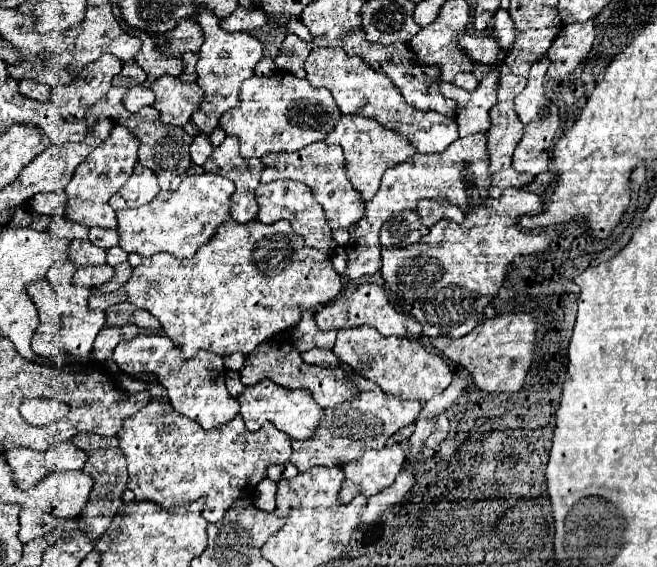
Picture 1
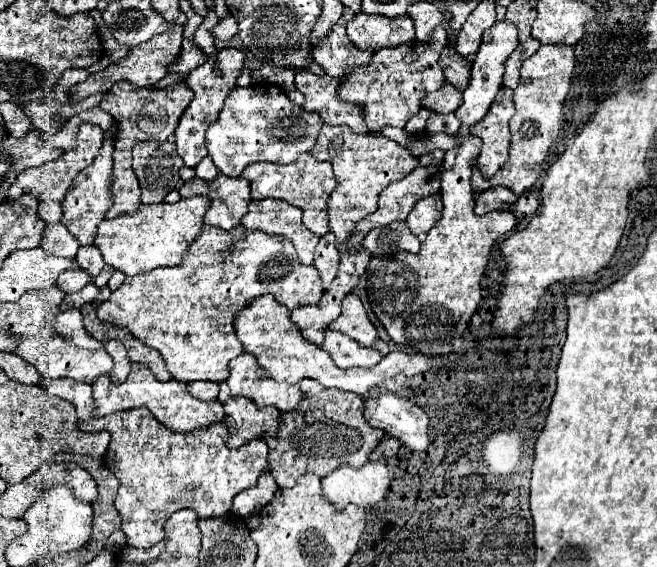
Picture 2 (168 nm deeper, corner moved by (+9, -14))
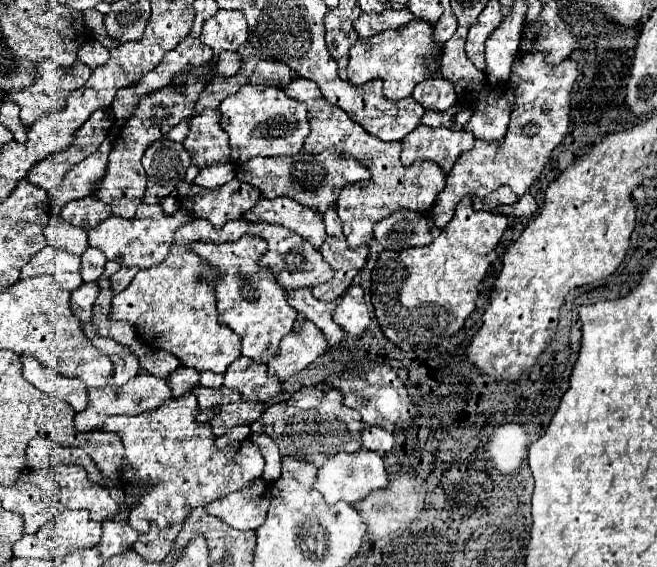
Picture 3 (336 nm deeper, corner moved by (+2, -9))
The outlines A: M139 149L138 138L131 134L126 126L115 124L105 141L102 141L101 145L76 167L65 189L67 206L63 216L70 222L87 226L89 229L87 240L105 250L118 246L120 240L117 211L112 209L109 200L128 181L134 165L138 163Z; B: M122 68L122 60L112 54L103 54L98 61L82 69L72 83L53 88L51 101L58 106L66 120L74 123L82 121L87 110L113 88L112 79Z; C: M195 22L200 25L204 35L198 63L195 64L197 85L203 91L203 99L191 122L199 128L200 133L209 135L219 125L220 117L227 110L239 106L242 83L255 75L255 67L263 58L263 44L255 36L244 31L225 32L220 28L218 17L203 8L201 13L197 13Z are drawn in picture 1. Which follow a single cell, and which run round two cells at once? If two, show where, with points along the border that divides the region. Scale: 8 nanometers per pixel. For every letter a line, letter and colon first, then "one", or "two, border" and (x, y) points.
A: two, border (89, 229), (92, 226), (116, 229)
B: one
C: one

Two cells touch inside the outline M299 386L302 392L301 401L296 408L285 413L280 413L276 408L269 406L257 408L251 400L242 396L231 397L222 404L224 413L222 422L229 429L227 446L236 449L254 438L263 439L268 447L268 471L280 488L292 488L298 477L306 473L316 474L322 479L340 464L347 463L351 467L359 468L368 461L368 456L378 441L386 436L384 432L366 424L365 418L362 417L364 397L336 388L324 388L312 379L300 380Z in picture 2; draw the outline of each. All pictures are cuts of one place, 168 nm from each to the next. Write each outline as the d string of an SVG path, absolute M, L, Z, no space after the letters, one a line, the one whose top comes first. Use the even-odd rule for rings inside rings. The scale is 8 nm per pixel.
M312 379L300 380L299 386L302 392L301 401L293 410L280 413L277 436L264 433L260 437L268 447L268 471L280 488L292 488L298 477L306 473L316 474L322 479L340 464L347 463L351 467L359 468L368 461L368 456L378 441L386 436L384 432L366 424L365 418L362 417L364 397L336 388L324 388Z
M242 396L231 397L223 405L223 421L229 429L229 448L239 448L247 444L249 440L259 438L264 433L269 436L277 436L280 412L273 407L257 408L251 400Z

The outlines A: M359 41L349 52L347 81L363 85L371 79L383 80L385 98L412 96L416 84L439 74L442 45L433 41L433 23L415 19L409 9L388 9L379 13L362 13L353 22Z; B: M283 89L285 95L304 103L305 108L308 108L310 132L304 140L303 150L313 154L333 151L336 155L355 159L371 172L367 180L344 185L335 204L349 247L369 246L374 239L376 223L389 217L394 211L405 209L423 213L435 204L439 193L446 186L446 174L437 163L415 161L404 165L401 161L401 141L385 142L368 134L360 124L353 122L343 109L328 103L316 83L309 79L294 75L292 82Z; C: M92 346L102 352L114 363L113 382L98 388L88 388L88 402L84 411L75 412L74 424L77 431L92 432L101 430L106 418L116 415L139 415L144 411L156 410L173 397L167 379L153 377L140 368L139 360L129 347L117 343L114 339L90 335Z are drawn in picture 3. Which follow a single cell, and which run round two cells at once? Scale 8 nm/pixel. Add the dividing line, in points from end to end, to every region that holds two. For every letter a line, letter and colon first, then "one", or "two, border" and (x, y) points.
A: two, border (414, 19), (398, 28), (382, 30), (372, 36), (359, 38)
B: one
C: two, border (141, 371), (123, 384), (119, 385), (113, 382)

